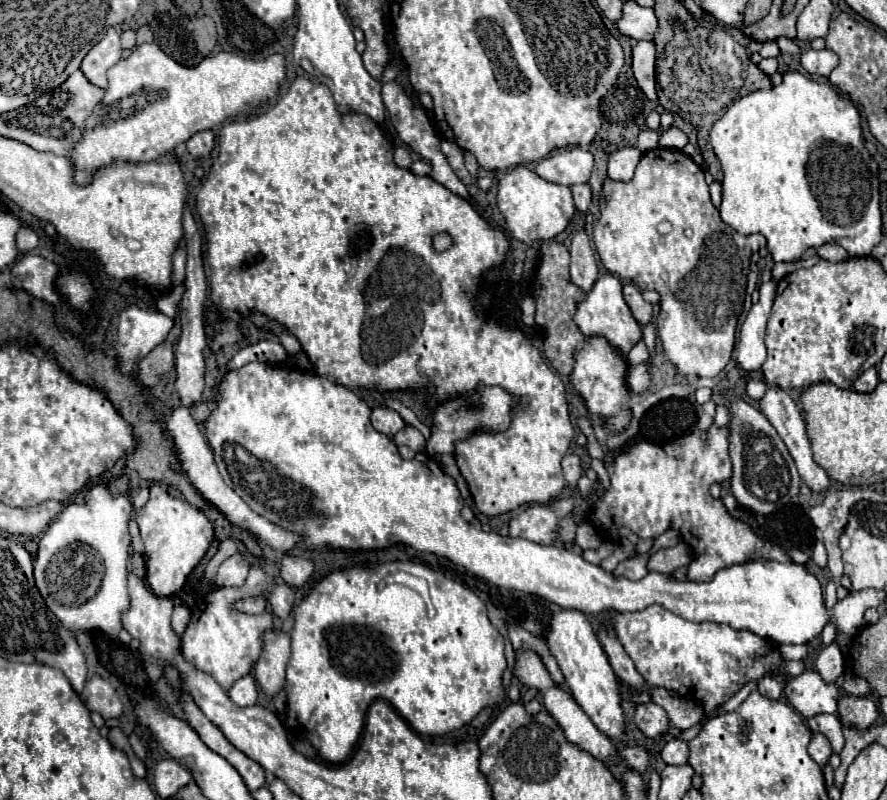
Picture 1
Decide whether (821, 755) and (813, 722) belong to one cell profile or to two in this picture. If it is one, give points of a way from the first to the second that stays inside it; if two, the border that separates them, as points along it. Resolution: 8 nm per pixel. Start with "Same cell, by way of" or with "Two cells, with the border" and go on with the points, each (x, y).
Two cells, with the border (813, 732), (822, 733), (823, 736), (826, 736), (826, 739), (830, 742), (830, 745), (832, 746), (833, 752)

